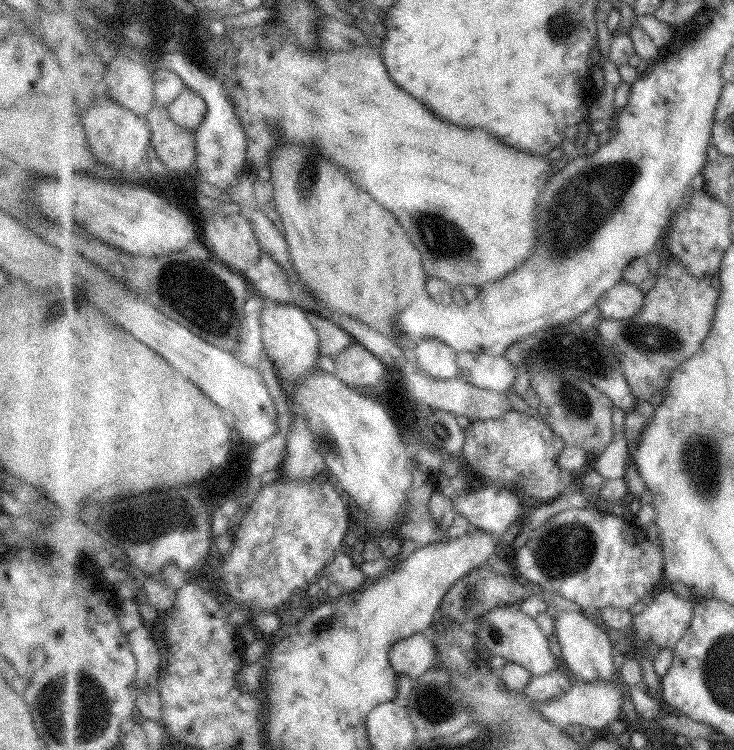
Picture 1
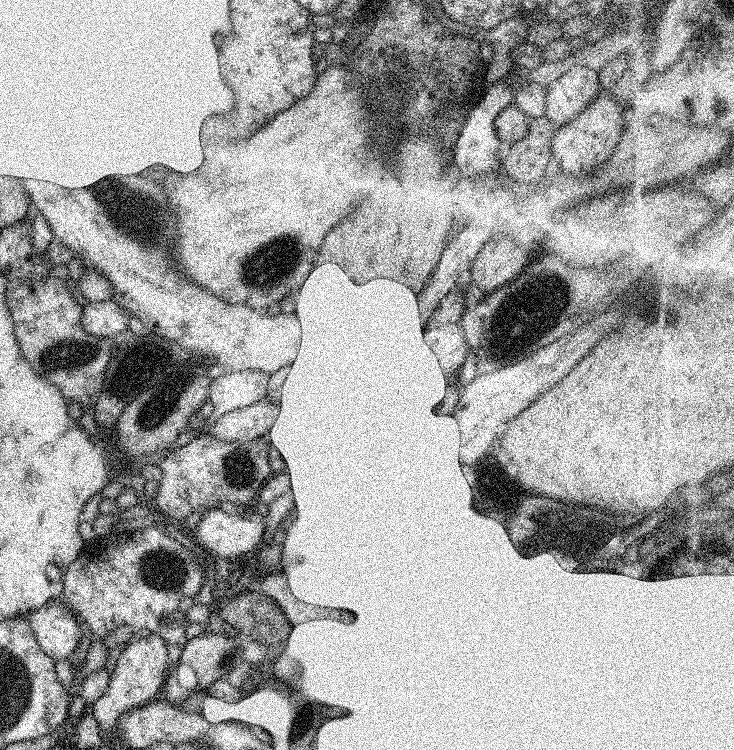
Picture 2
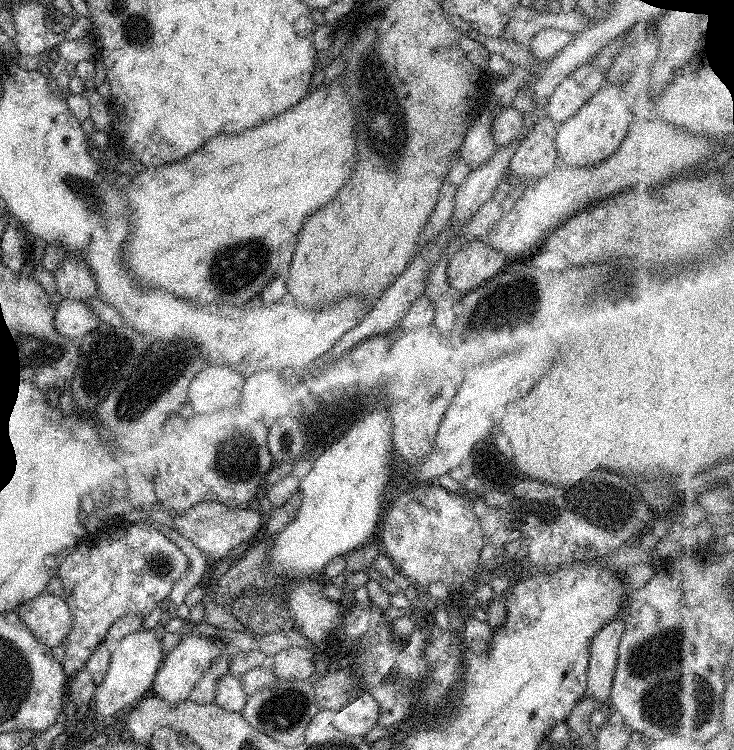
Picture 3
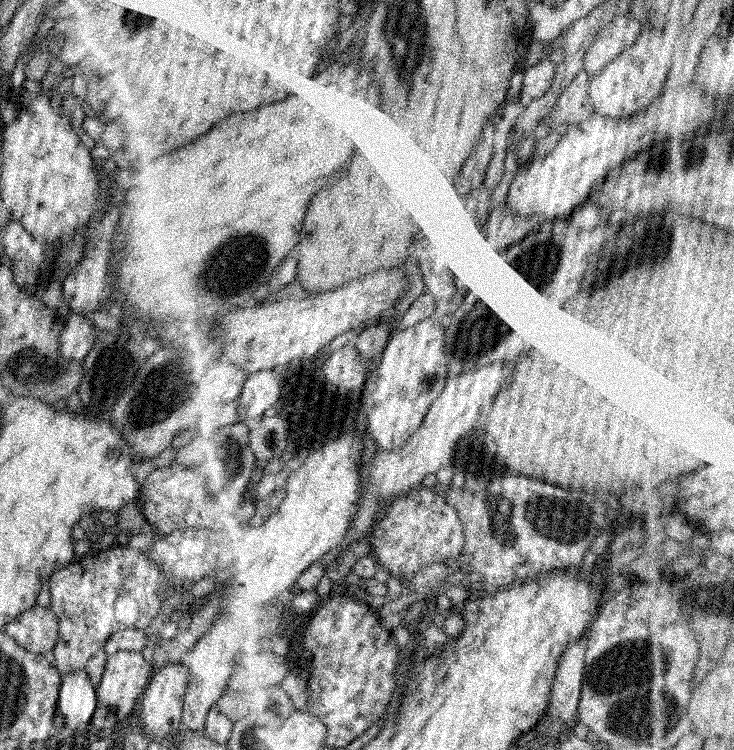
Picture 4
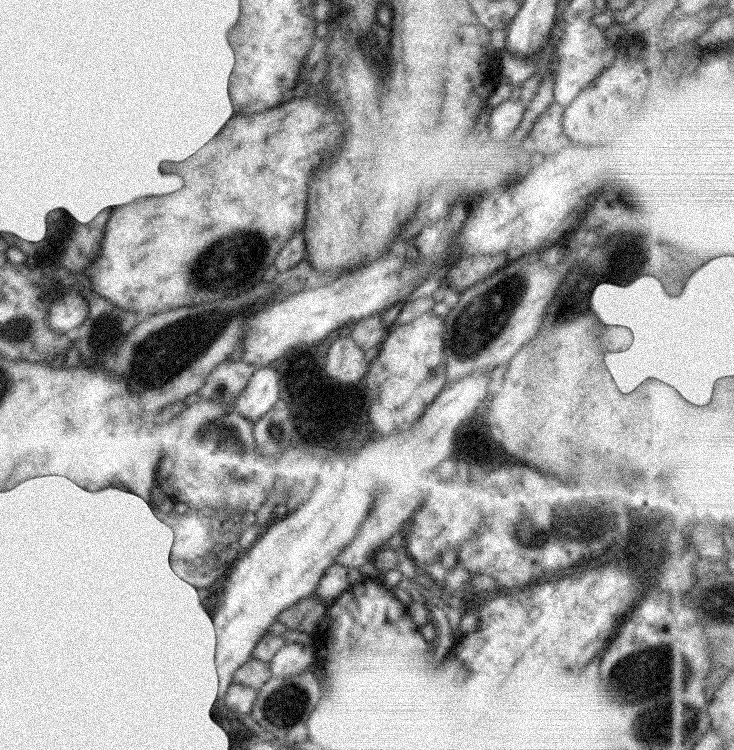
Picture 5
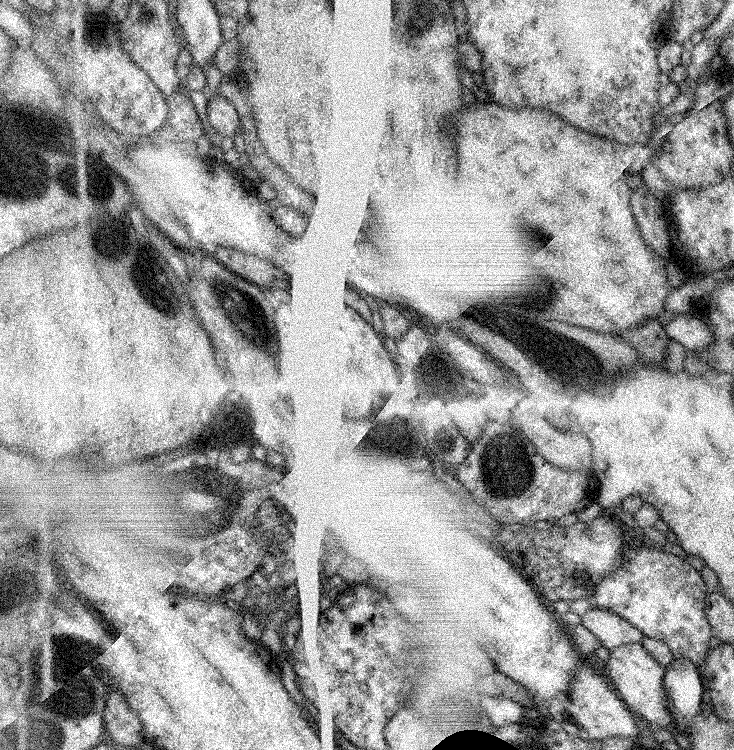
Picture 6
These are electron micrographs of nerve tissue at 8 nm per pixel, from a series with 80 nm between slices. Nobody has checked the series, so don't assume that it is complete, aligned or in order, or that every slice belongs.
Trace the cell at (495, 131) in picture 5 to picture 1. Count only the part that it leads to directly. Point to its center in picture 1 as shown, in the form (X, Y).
(188, 110)

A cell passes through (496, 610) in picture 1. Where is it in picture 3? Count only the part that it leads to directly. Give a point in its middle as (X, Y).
(180, 672)

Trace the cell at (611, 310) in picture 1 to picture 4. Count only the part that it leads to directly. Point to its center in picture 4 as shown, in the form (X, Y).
(79, 337)

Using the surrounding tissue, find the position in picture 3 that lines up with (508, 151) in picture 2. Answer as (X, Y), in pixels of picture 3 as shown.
(513, 152)

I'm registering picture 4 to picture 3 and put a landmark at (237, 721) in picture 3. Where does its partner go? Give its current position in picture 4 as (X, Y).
(226, 746)

